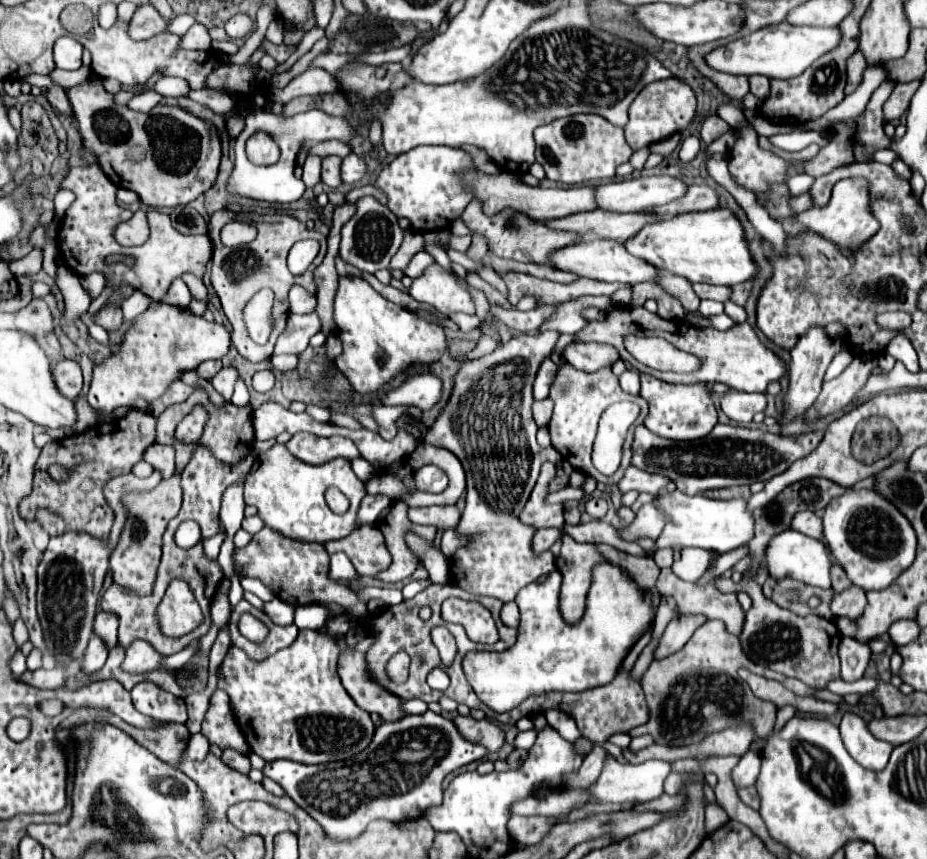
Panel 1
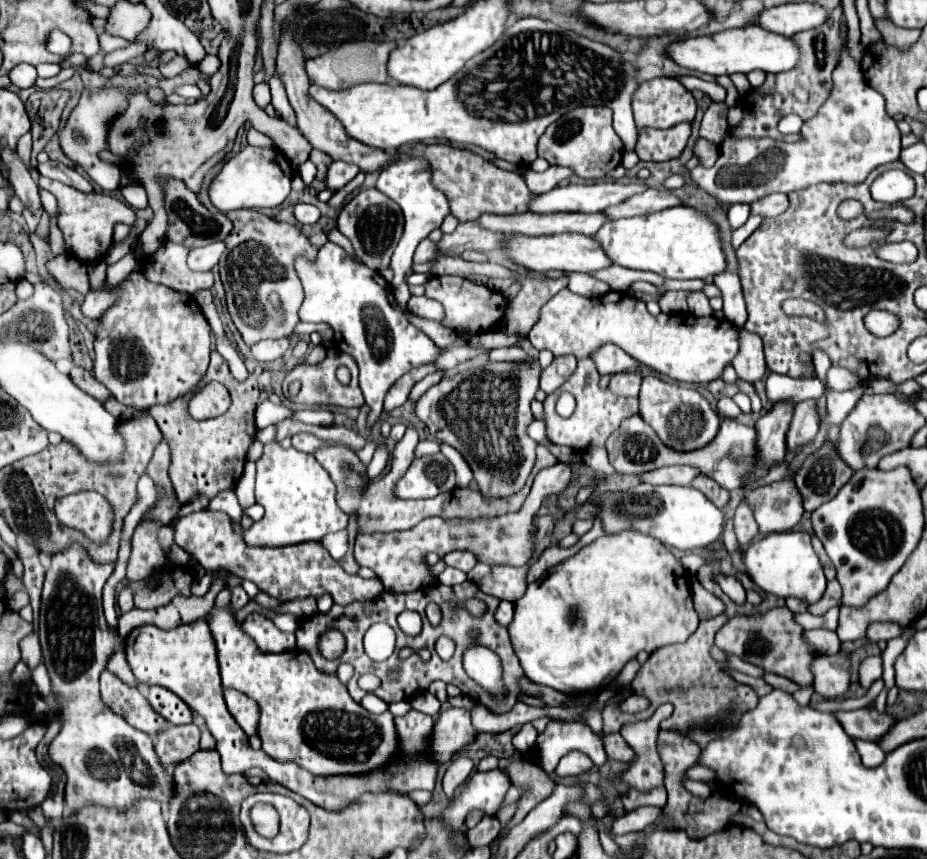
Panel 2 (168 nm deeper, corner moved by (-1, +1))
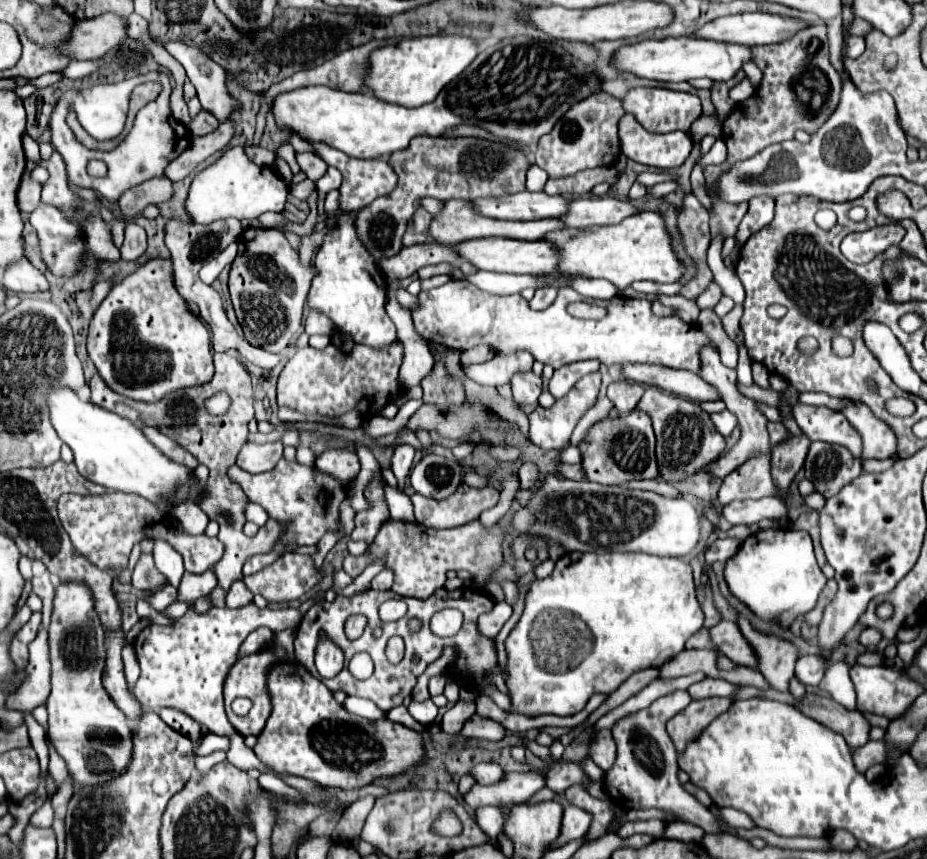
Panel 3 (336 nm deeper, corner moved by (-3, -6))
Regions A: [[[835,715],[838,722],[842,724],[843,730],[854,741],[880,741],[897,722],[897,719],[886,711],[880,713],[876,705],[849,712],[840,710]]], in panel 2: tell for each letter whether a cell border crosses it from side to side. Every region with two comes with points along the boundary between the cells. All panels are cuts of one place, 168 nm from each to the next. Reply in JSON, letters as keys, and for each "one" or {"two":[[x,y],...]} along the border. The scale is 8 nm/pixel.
{"A":"one"}

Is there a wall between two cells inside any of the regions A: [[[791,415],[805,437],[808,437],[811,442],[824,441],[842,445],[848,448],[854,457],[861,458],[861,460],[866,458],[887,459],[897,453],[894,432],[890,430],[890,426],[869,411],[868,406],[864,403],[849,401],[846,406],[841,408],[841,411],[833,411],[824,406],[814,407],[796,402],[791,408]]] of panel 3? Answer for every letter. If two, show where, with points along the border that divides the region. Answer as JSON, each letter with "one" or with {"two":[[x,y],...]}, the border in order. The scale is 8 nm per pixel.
{"A":{"two":[[841,411],[860,436],[862,441],[861,457]]}}

